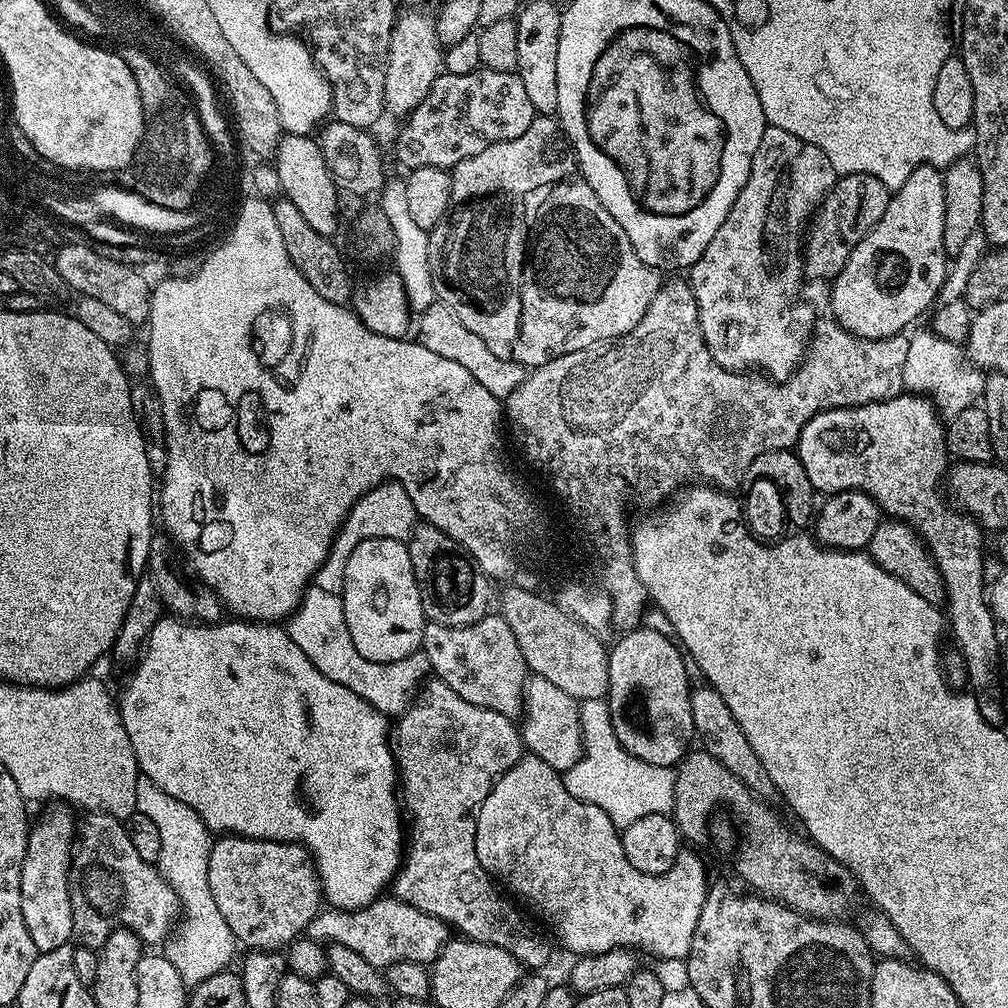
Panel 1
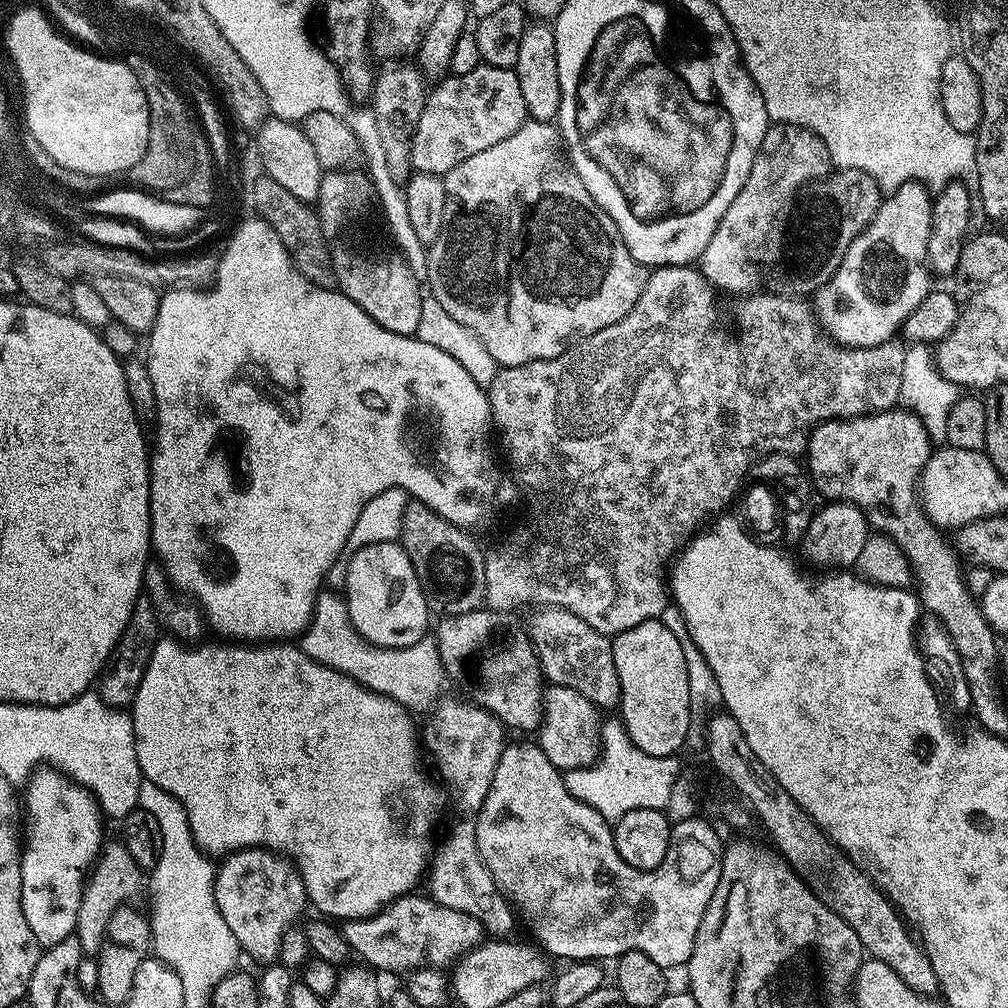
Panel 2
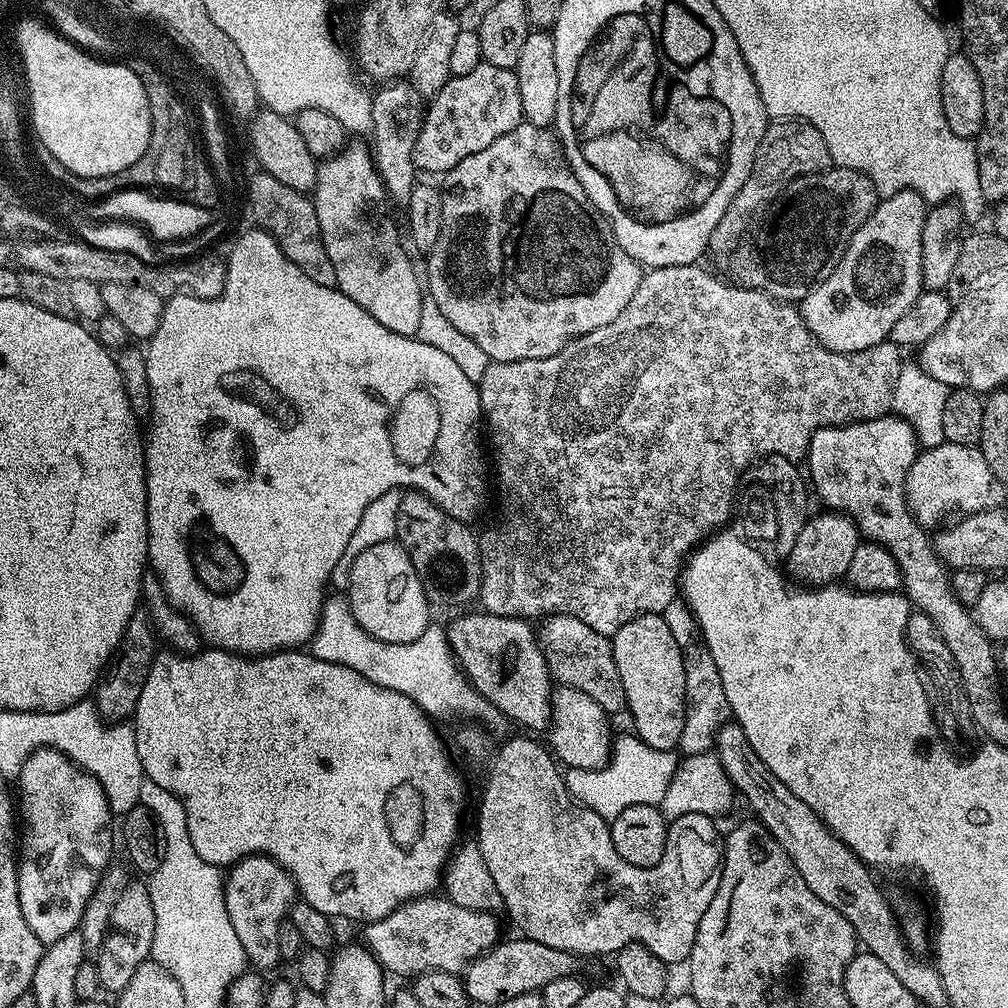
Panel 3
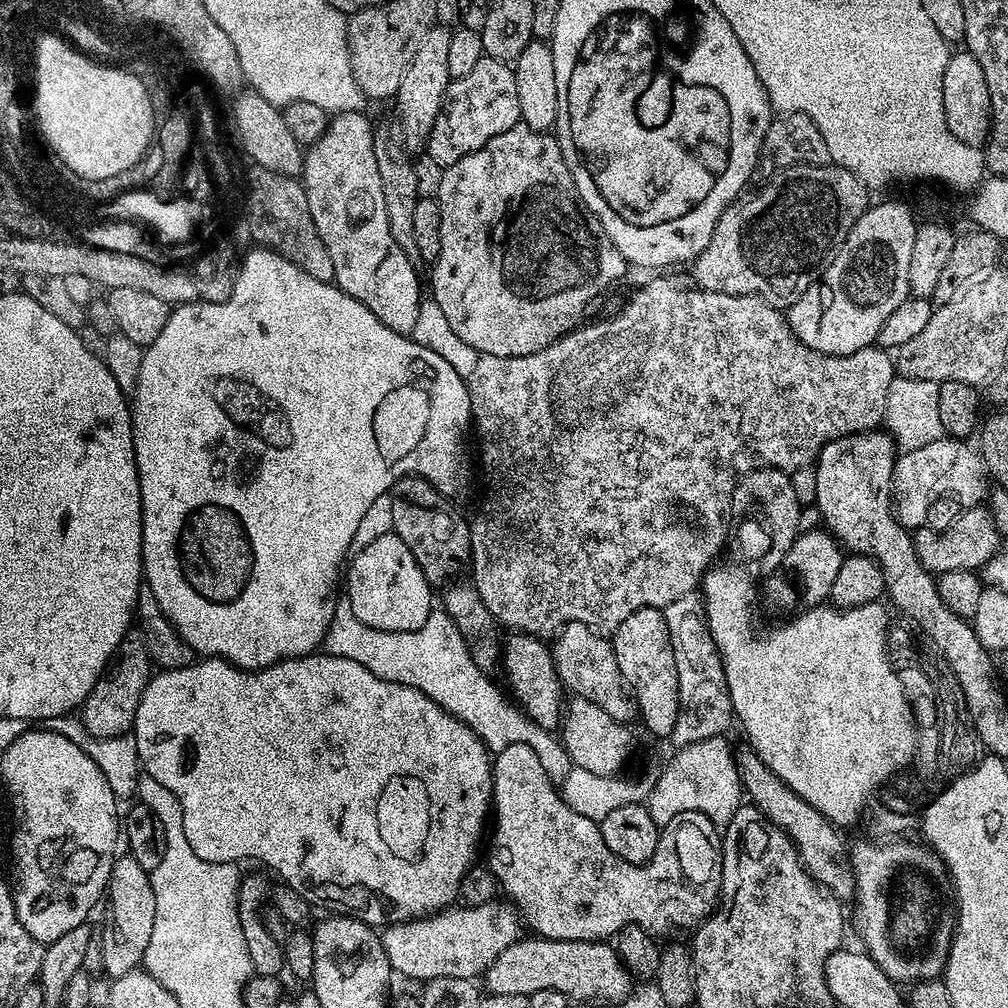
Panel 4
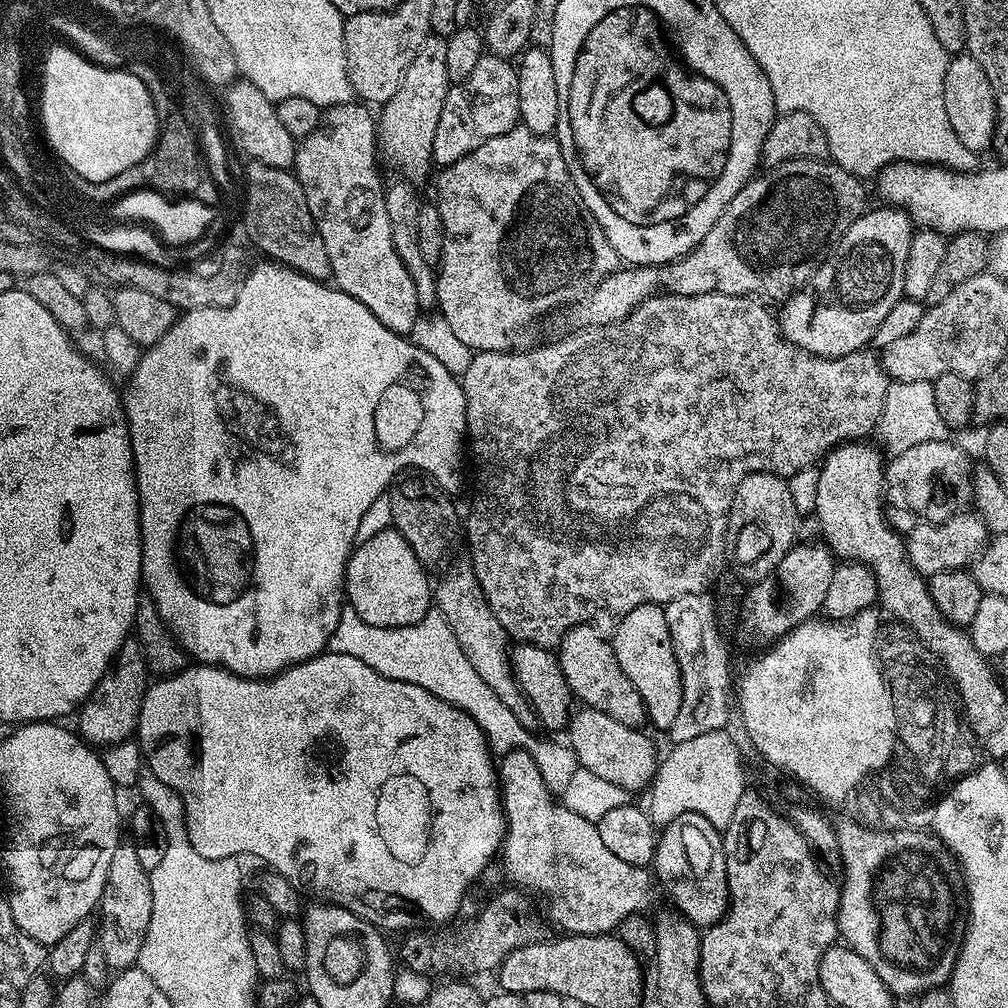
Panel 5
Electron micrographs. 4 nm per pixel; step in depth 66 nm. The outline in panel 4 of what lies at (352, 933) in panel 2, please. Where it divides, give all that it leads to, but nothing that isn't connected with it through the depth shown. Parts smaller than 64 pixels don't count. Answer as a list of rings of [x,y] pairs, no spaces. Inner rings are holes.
[[[493,898],[484,904],[449,906],[423,918],[390,924],[383,929],[386,958],[393,973],[417,982],[434,978],[466,978],[476,980],[506,950],[521,939],[522,917],[515,904],[504,898]]]

